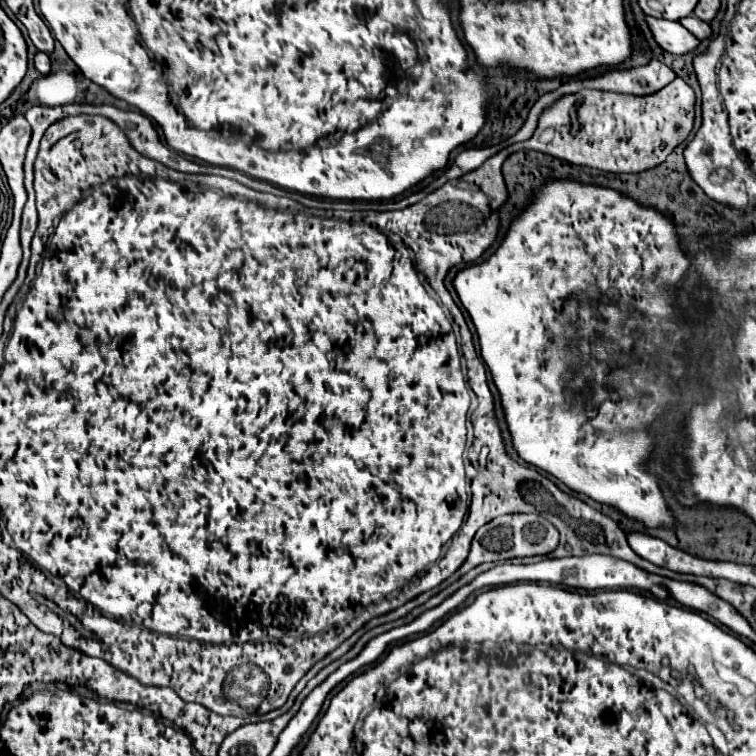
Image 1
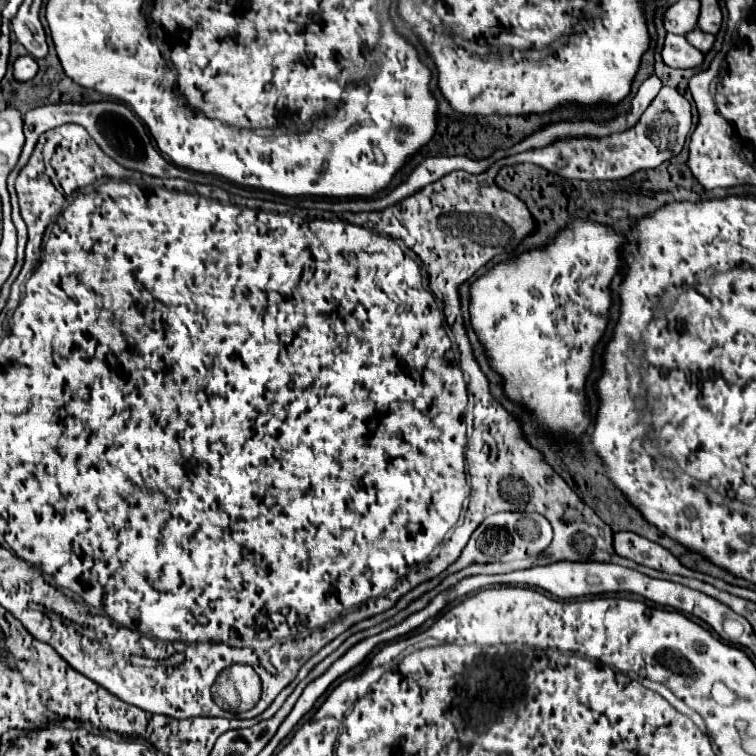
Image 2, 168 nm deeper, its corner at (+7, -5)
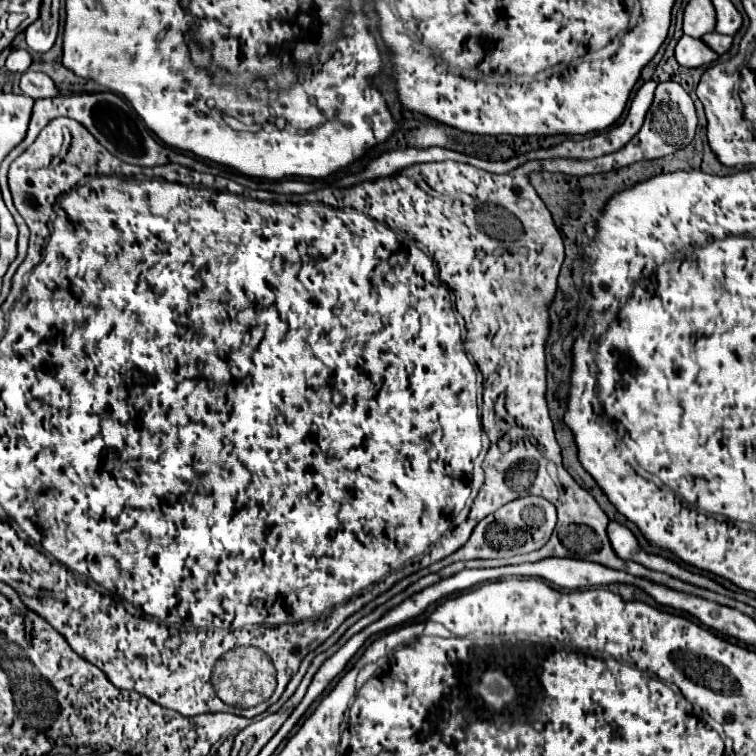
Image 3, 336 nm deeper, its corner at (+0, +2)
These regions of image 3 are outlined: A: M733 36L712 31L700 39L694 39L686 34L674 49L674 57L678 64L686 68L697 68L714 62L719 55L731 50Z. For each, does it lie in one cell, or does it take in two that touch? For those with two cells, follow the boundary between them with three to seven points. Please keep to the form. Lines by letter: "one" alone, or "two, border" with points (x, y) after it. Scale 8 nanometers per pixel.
A: two, border (701, 37), (709, 46), (718, 55)

